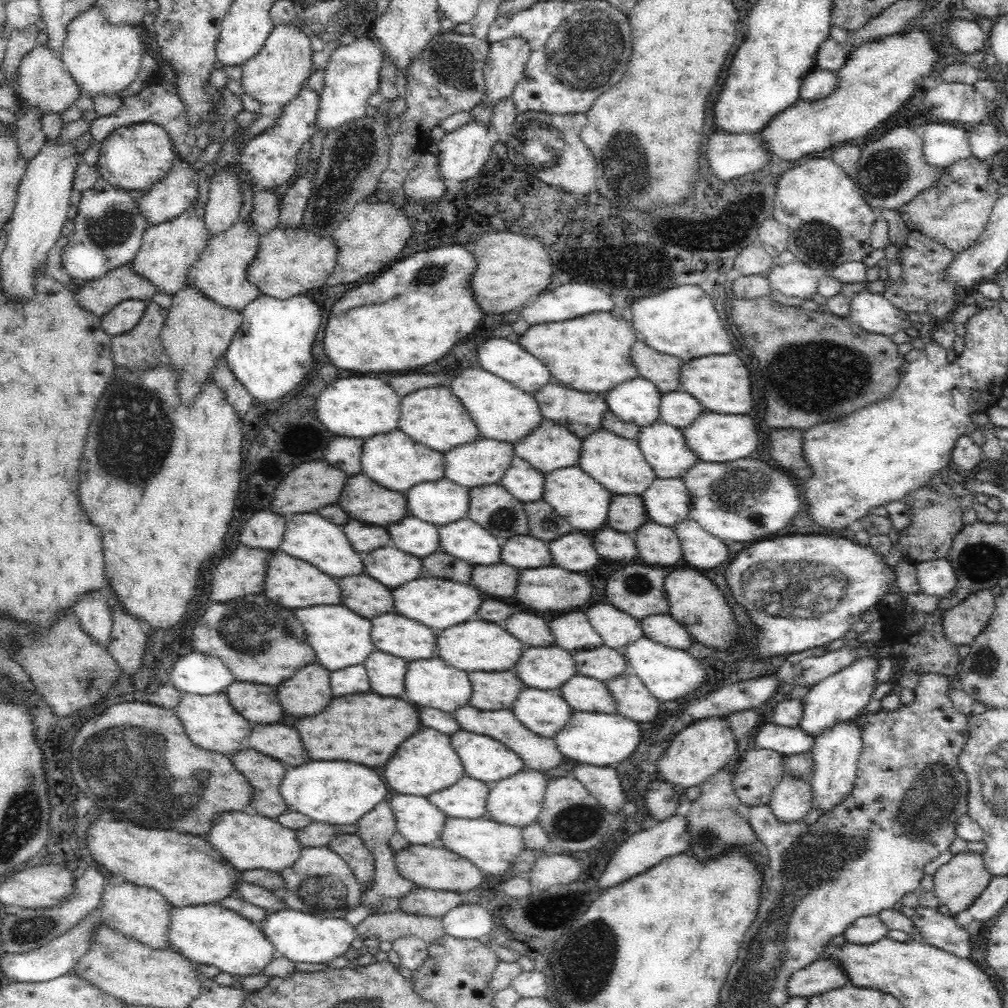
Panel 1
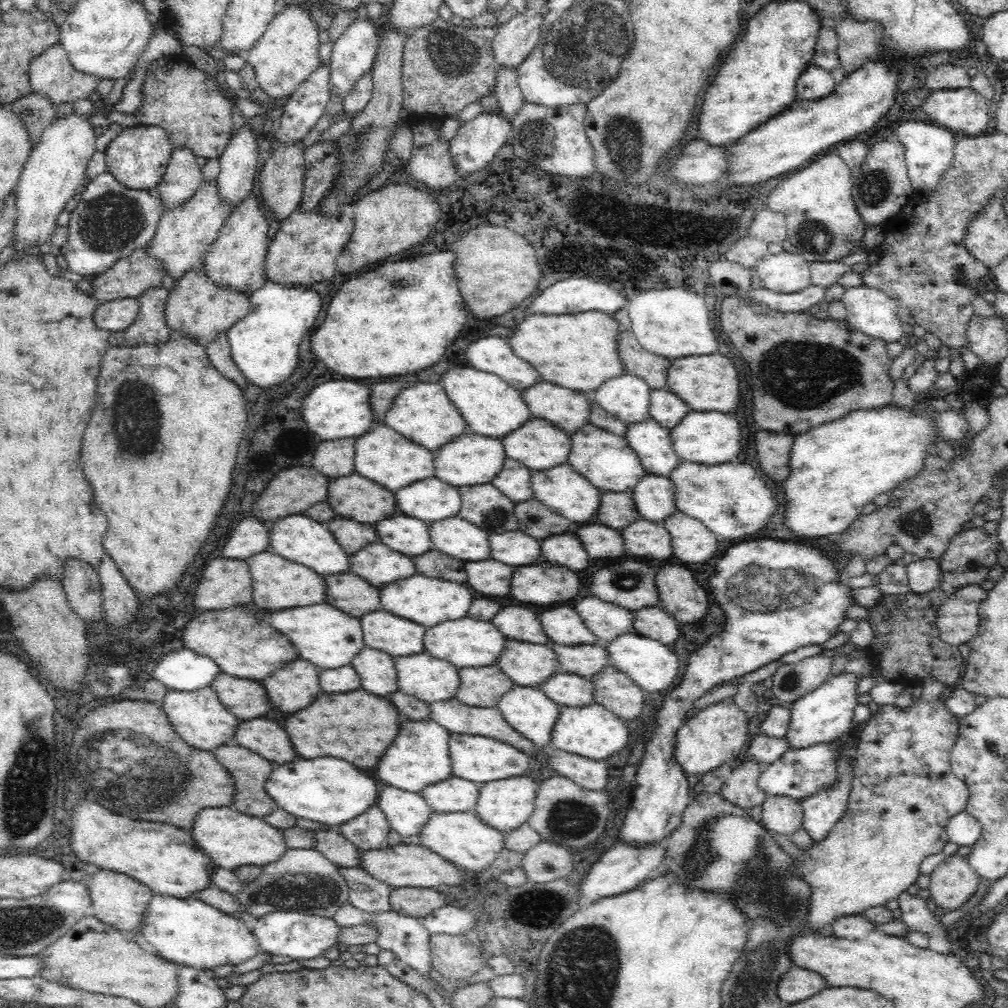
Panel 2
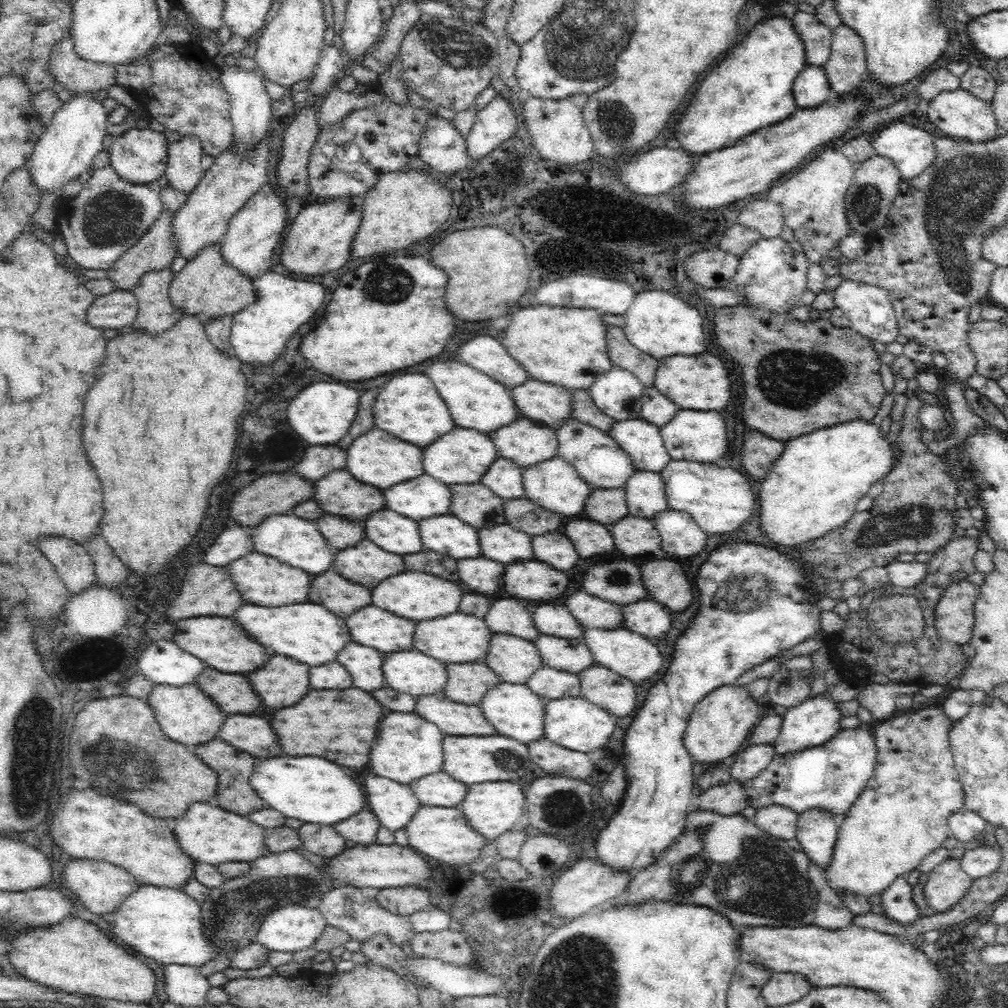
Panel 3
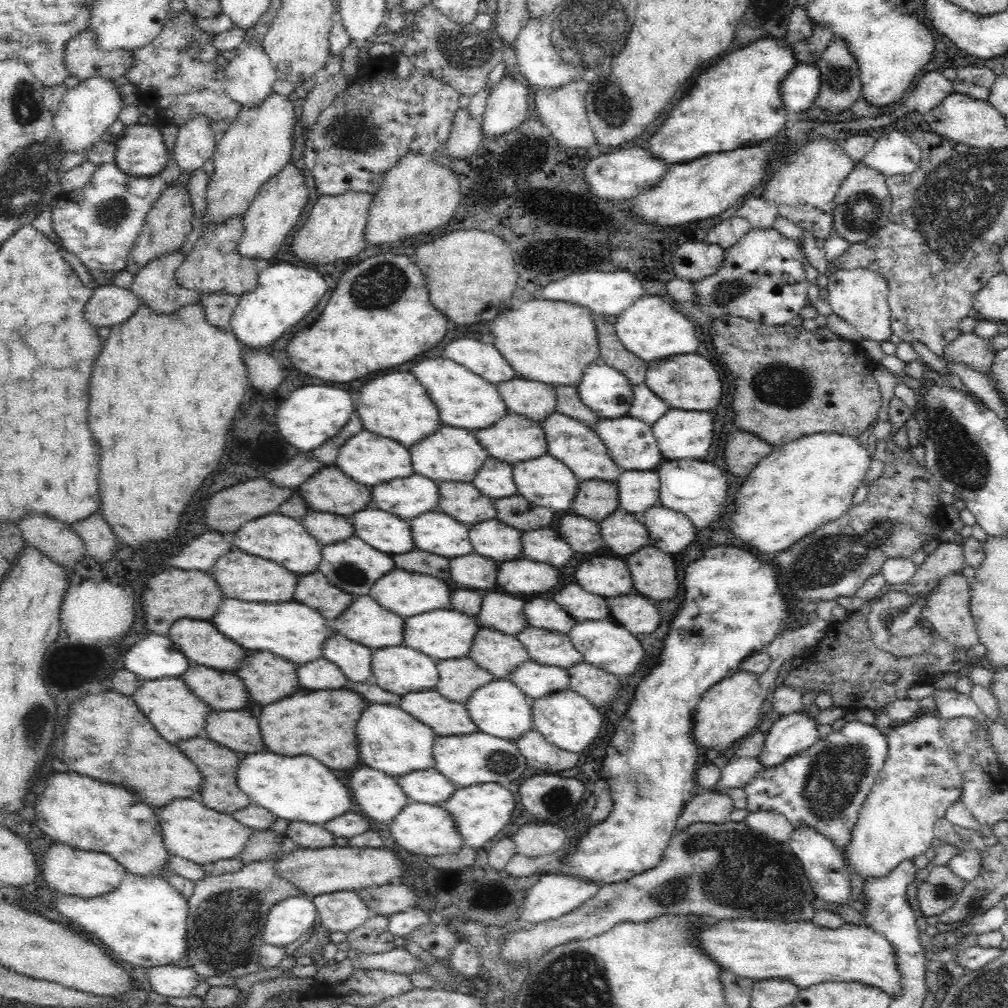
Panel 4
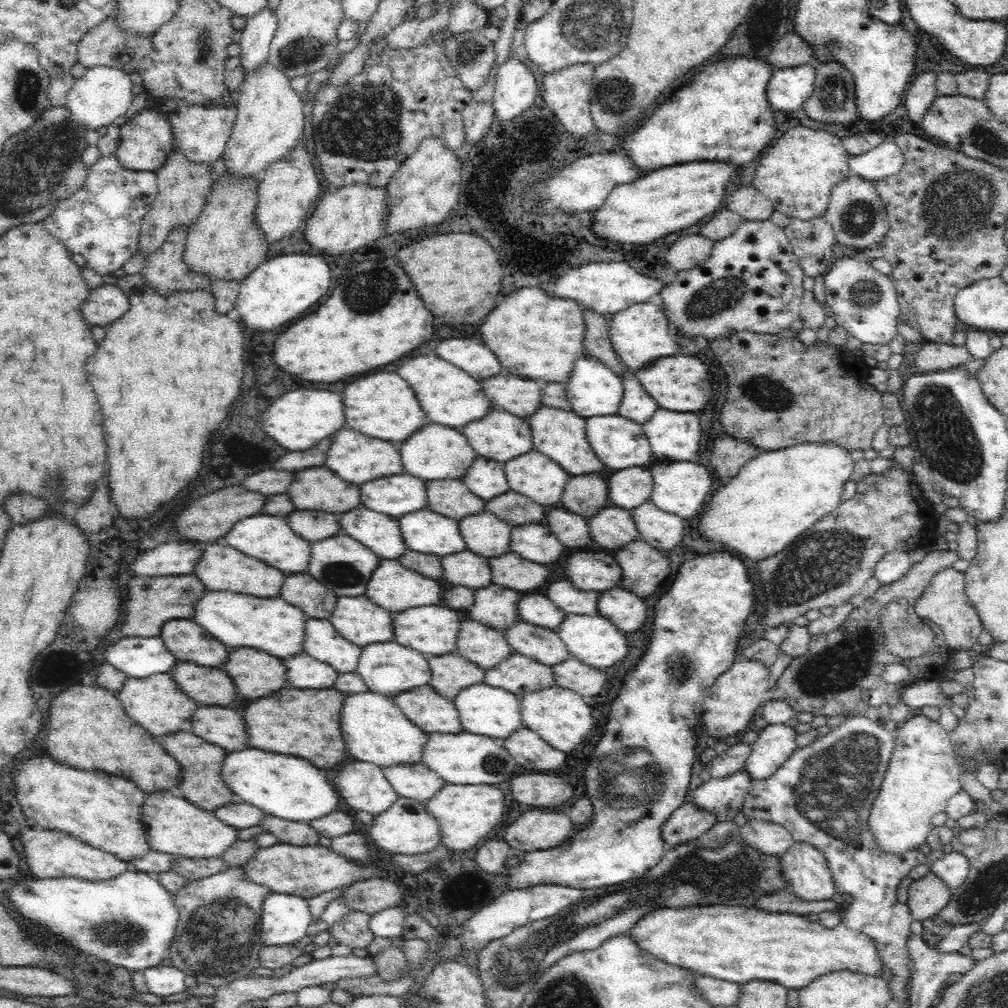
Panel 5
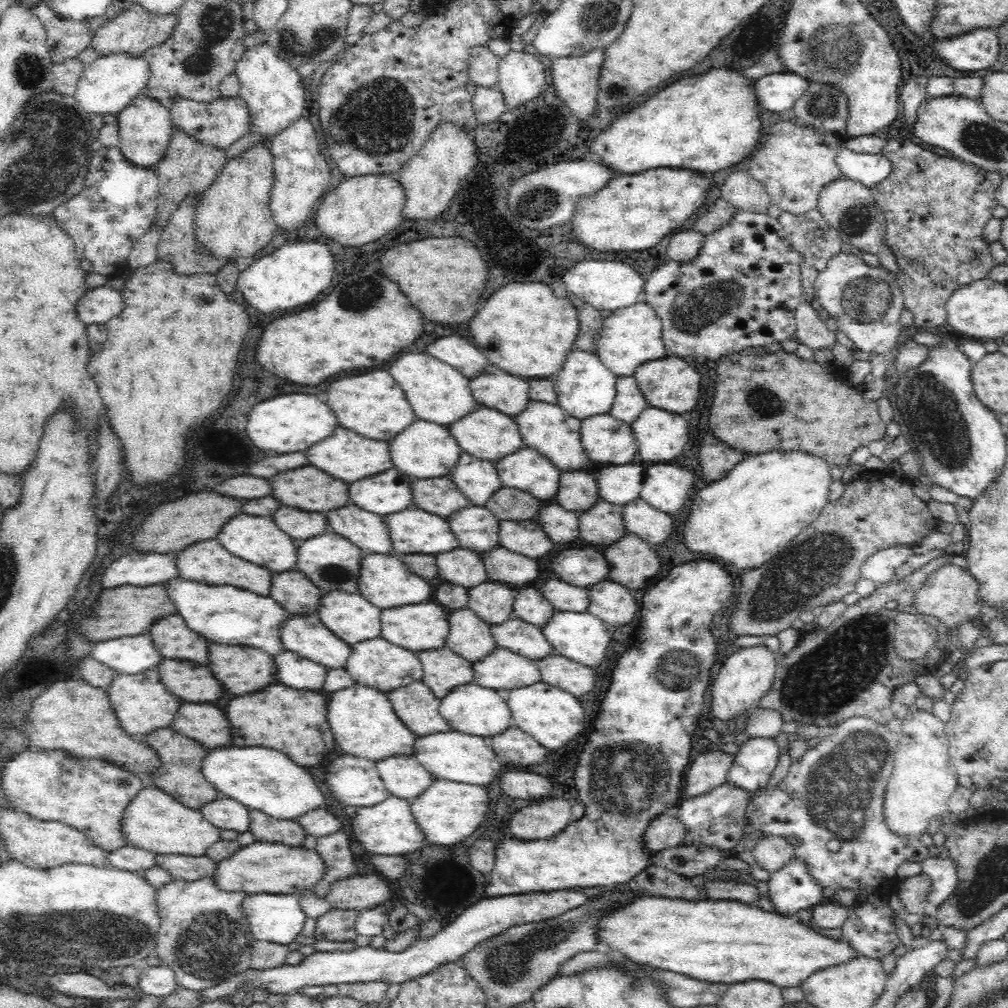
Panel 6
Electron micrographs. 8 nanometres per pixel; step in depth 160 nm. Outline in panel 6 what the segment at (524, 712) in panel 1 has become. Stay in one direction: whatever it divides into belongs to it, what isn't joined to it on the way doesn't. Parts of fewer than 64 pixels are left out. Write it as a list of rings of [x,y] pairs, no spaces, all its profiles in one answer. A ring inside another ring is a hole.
[[[474,682],[451,688],[446,696],[439,699],[437,711],[452,730],[472,736],[481,736],[484,740],[504,732],[513,725],[504,694],[484,688]]]

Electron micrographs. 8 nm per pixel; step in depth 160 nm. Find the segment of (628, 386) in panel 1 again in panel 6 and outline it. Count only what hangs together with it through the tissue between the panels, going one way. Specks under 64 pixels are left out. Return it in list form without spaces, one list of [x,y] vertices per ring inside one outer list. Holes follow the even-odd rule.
[[[576,348],[568,351],[559,371],[548,378],[553,382],[557,406],[567,416],[582,420],[610,412],[615,397],[616,376],[598,360],[593,352],[584,352]]]

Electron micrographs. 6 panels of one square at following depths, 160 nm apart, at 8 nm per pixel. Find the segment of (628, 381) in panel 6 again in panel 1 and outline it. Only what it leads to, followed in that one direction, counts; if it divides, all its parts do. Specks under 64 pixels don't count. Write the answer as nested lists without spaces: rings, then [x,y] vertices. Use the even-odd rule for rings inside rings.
[[[681,387],[672,392],[661,393],[661,397],[659,420],[674,428],[686,428],[705,412],[702,405]]]

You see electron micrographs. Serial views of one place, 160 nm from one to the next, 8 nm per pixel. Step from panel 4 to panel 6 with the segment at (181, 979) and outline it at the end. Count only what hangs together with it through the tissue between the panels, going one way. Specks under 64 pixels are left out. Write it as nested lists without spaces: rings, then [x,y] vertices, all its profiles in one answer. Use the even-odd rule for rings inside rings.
[[[142,964],[138,987],[145,995],[162,998],[172,994],[179,986],[170,967]]]

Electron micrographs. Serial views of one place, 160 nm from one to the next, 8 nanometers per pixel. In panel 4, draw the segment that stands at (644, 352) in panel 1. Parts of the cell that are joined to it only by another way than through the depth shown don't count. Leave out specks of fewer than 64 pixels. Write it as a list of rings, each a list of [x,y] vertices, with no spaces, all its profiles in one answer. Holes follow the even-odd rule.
[[[591,315],[598,341],[599,359],[602,363],[618,369],[632,386],[645,382],[645,372],[648,364],[631,355],[618,341],[615,326],[604,320],[603,316]]]

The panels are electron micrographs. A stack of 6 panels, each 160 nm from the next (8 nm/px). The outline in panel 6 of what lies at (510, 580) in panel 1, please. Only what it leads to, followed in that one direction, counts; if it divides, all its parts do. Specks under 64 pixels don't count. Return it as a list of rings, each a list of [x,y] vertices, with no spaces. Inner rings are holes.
[[[460,546],[450,552],[438,554],[436,564],[438,576],[444,578],[446,583],[469,589],[487,580],[484,564],[478,554]]]

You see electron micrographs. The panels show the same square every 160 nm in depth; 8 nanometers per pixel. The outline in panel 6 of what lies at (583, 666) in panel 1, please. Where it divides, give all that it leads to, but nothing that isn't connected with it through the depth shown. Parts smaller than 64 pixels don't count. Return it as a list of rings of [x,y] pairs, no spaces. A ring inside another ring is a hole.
[[[514,616],[491,625],[489,631],[496,647],[510,649],[535,662],[542,657],[558,654],[544,638],[541,627]]]

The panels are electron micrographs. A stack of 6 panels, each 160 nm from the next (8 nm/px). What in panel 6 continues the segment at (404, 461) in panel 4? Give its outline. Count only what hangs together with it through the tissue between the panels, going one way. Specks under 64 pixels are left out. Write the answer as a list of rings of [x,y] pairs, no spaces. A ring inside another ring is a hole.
[[[336,428],[332,436],[328,436],[326,440],[319,440],[318,444],[314,444],[306,452],[306,460],[310,466],[316,466],[318,470],[324,470],[326,474],[342,482],[354,482],[364,476],[384,472],[393,466],[386,441],[366,440],[366,437],[362,438],[362,435],[350,432],[346,428]]]

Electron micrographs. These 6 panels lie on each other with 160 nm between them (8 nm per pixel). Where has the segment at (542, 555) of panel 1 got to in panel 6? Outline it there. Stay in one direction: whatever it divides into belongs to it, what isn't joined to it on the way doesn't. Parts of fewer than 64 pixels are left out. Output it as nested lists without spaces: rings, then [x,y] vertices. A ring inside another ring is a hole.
[[[469,504],[445,519],[462,548],[483,553],[499,545],[500,520],[485,506]]]

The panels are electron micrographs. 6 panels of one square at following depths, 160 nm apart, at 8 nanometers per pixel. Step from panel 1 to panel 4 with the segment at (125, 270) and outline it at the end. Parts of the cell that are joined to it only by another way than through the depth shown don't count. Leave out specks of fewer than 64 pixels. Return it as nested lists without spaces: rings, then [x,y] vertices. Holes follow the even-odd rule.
[[[181,180],[174,184],[165,184],[158,200],[154,201],[152,208],[146,213],[140,234],[130,248],[126,270],[136,274],[142,266],[156,260],[161,254],[180,249],[194,228],[194,219],[192,196],[188,190],[188,184],[182,184]]]

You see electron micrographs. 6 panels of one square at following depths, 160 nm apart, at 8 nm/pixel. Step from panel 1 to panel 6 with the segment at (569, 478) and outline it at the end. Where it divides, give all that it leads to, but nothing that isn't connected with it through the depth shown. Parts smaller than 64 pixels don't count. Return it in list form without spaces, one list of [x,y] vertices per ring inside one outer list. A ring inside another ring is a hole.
[[[523,446],[492,463],[502,487],[554,500],[561,470],[537,450]]]

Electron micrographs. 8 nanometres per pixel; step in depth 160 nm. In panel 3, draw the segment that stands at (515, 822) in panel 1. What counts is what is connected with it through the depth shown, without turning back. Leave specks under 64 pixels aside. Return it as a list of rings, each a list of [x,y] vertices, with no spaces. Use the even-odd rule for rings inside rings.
[[[485,779],[482,784],[468,787],[468,792],[460,801],[459,808],[466,818],[467,825],[482,838],[492,843],[498,836],[510,831],[515,822],[525,814],[525,794],[521,786],[514,782],[497,782]]]

